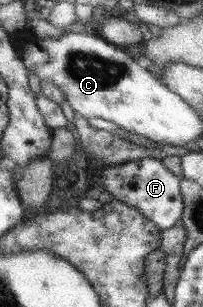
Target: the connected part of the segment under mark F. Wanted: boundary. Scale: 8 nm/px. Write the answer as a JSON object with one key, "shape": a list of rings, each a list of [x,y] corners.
{"shape":[[[145,157],[125,164],[111,165],[102,172],[100,179],[105,185],[105,191],[109,192],[113,199],[139,209],[139,212],[151,219],[159,229],[164,231],[180,224],[183,216],[183,197],[179,189],[181,180],[173,171],[167,169],[161,160]]]}

